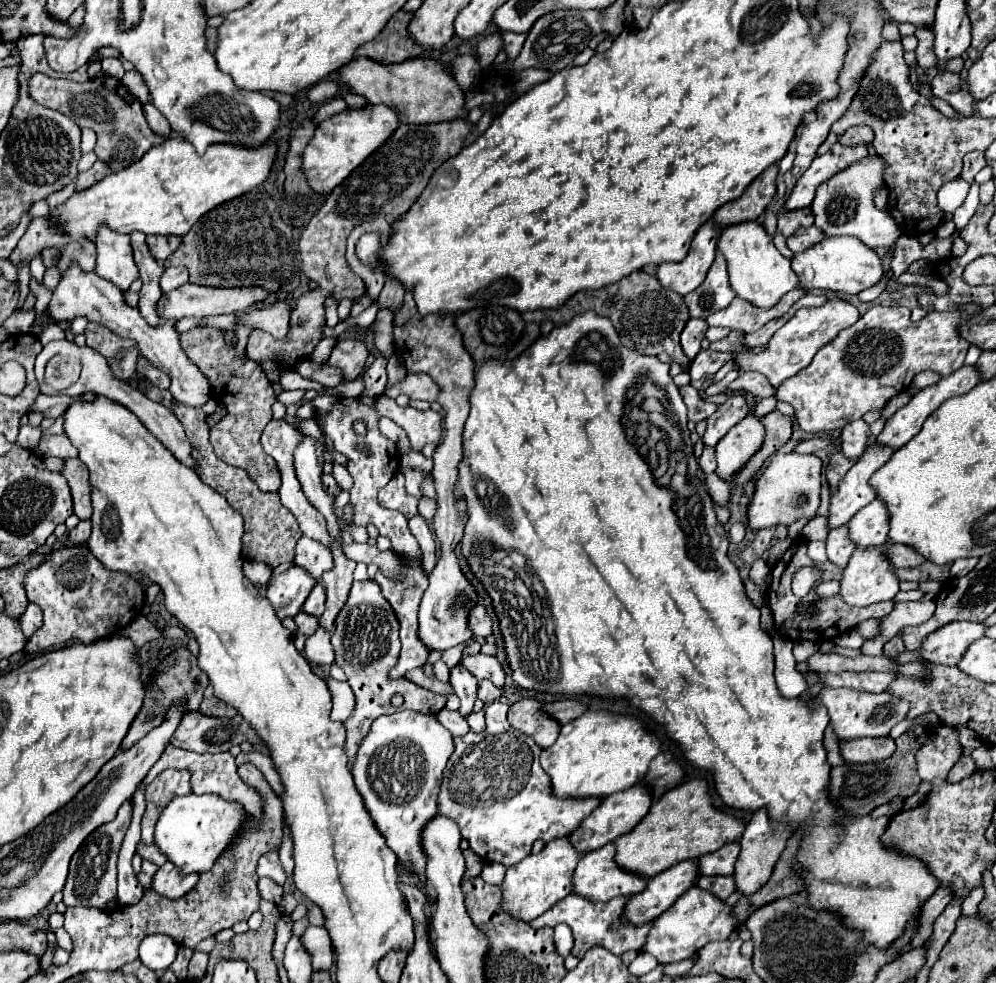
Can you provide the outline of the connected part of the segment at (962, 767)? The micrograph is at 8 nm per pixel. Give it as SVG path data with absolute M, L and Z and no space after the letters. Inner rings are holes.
M962 756L962 758L960 758L960 762L956 762L956 764L954 764L954 768L950 770L950 774L948 774L948 782L964 780L964 778L968 778L972 772L976 772L976 764L974 764L974 760L972 760L972 758Z

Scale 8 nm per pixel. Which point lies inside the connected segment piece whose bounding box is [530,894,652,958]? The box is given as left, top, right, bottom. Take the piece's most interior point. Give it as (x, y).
(592, 922)

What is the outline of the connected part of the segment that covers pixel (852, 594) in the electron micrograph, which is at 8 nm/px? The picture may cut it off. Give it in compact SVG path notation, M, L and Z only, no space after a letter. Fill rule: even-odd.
M886 540L880 546L872 546L870 550L858 548L852 554L852 558L844 570L844 578L840 582L840 594L850 606L870 606L870 604L876 604L882 600L892 600L900 592L900 580L896 576L894 564L888 560L888 554L886 554L890 546L892 546L892 542Z

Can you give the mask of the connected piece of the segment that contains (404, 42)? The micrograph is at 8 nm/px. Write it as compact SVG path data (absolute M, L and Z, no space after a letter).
M398 12L390 18L386 28L378 34L378 38L362 44L356 50L356 56L366 56L378 62L402 62L408 58L418 58L426 54L428 50L424 46L418 46L414 38L410 38L408 24L412 20L412 12Z

